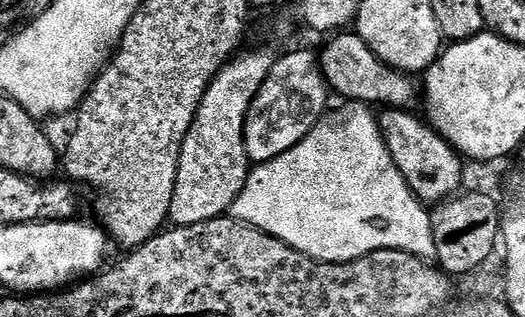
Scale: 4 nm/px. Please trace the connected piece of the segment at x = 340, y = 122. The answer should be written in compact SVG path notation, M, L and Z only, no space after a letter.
M348 102L340 105L344 106L338 107L337 110L335 108L329 109L319 124L301 142L294 144L294 148L282 152L282 156L278 156L274 160L253 165L249 169L246 184L242 188L238 200L234 200L232 205L231 217L290 244L290 248L316 259L317 262L353 262L375 250L401 250L425 260L435 259L436 249L434 248L434 232L432 231L432 216L429 207L417 200L412 189L406 184L402 172L398 172L398 168L384 143L384 134L380 130L380 123L373 107L365 106L363 102Z

